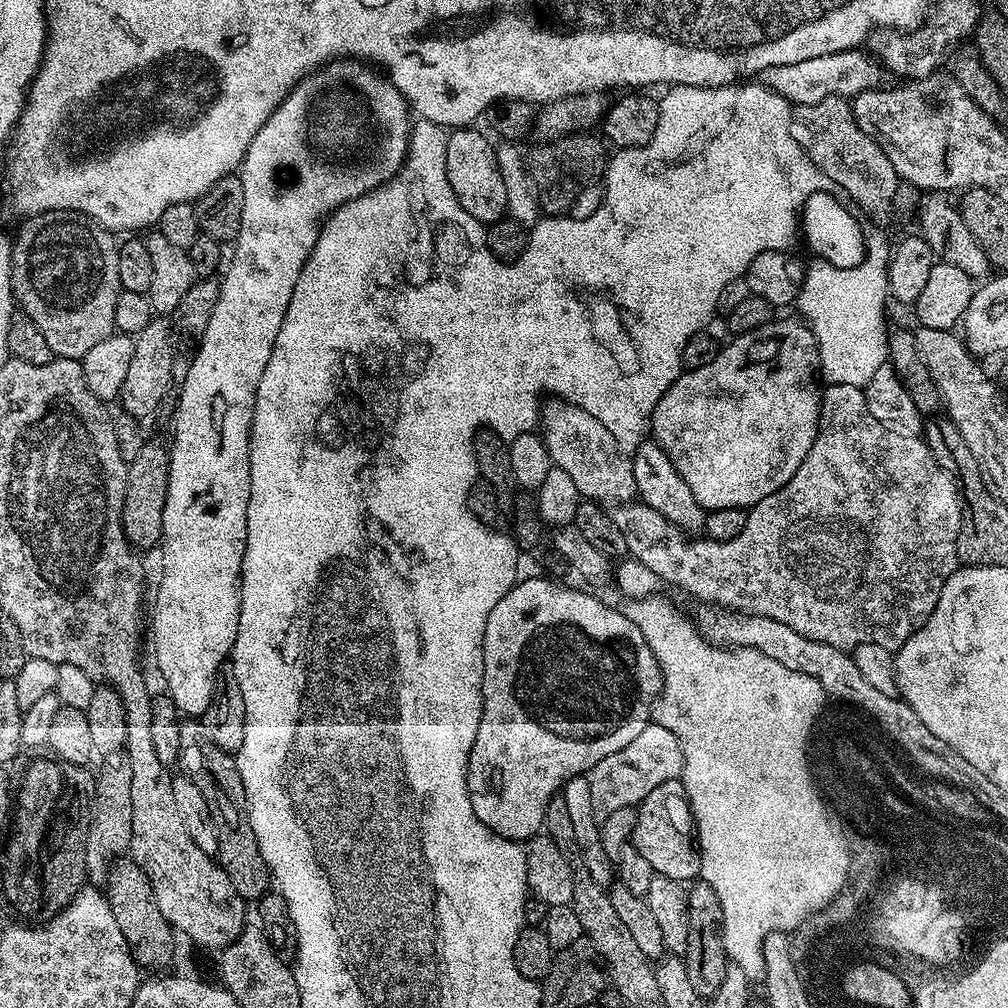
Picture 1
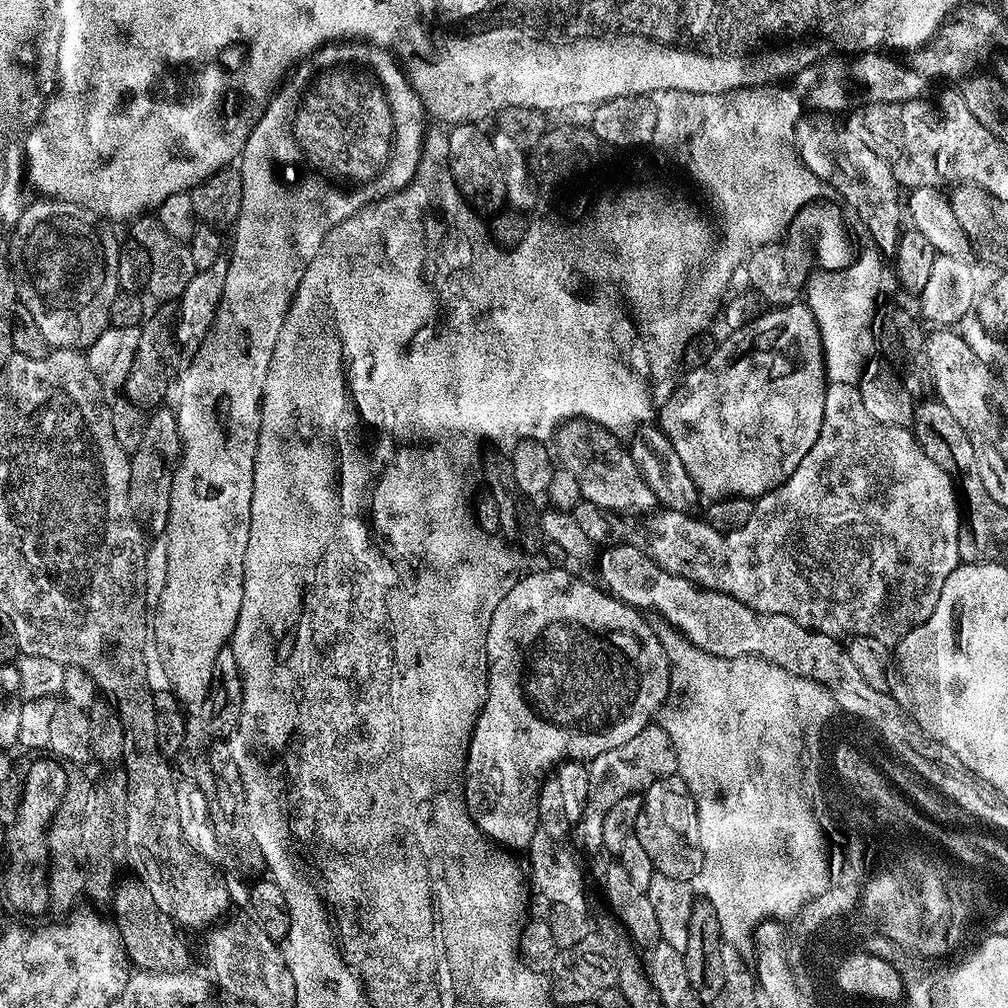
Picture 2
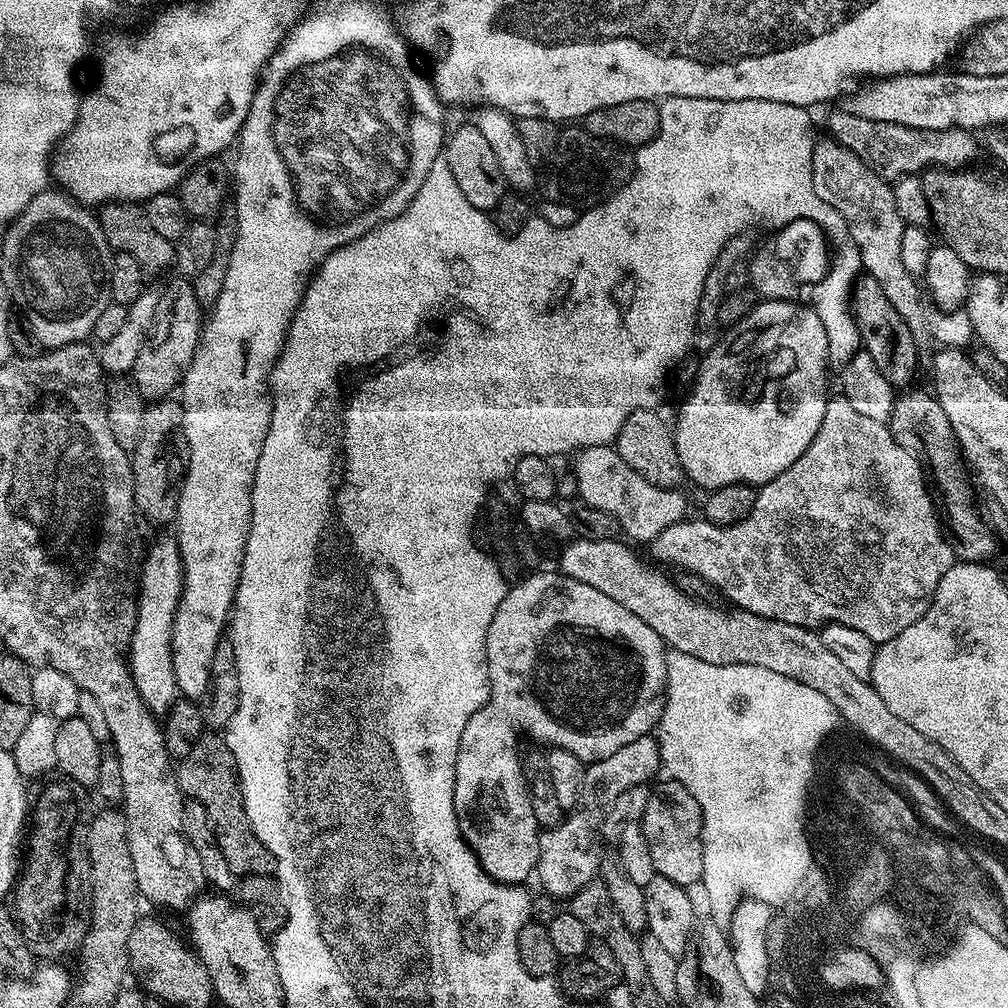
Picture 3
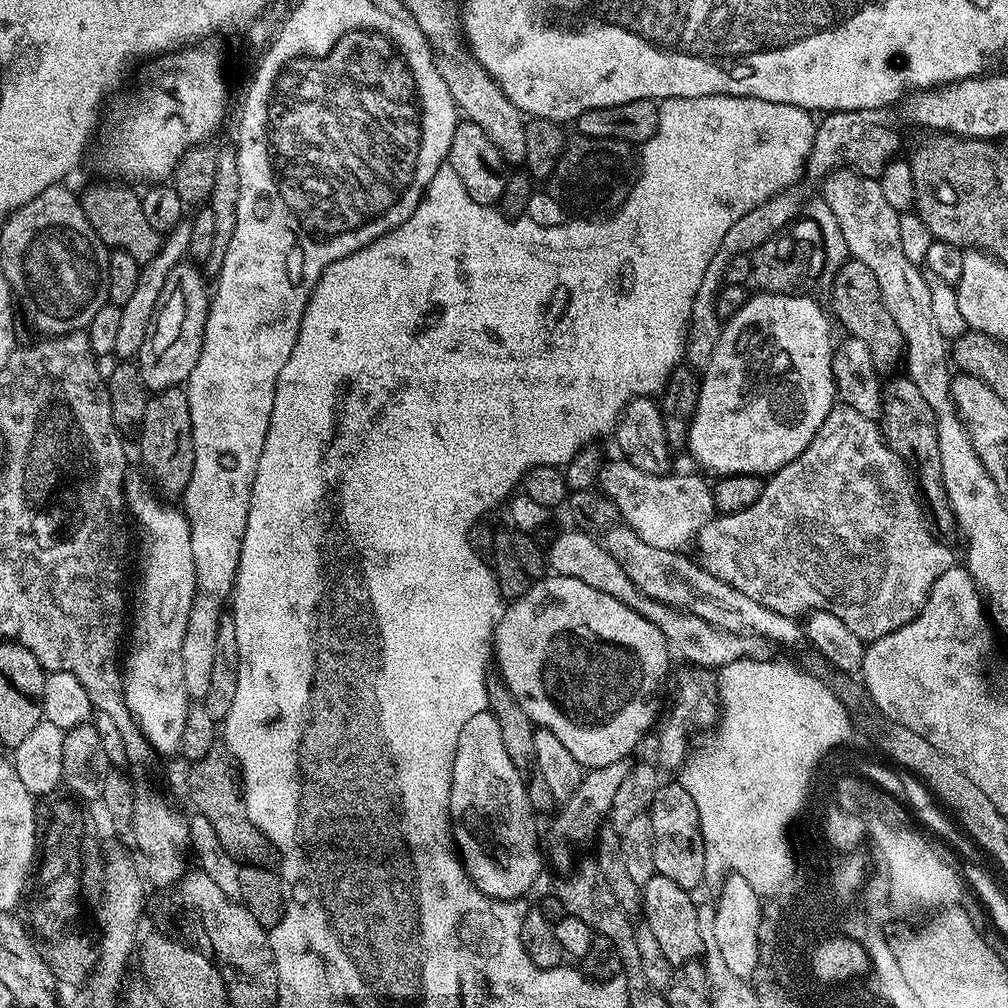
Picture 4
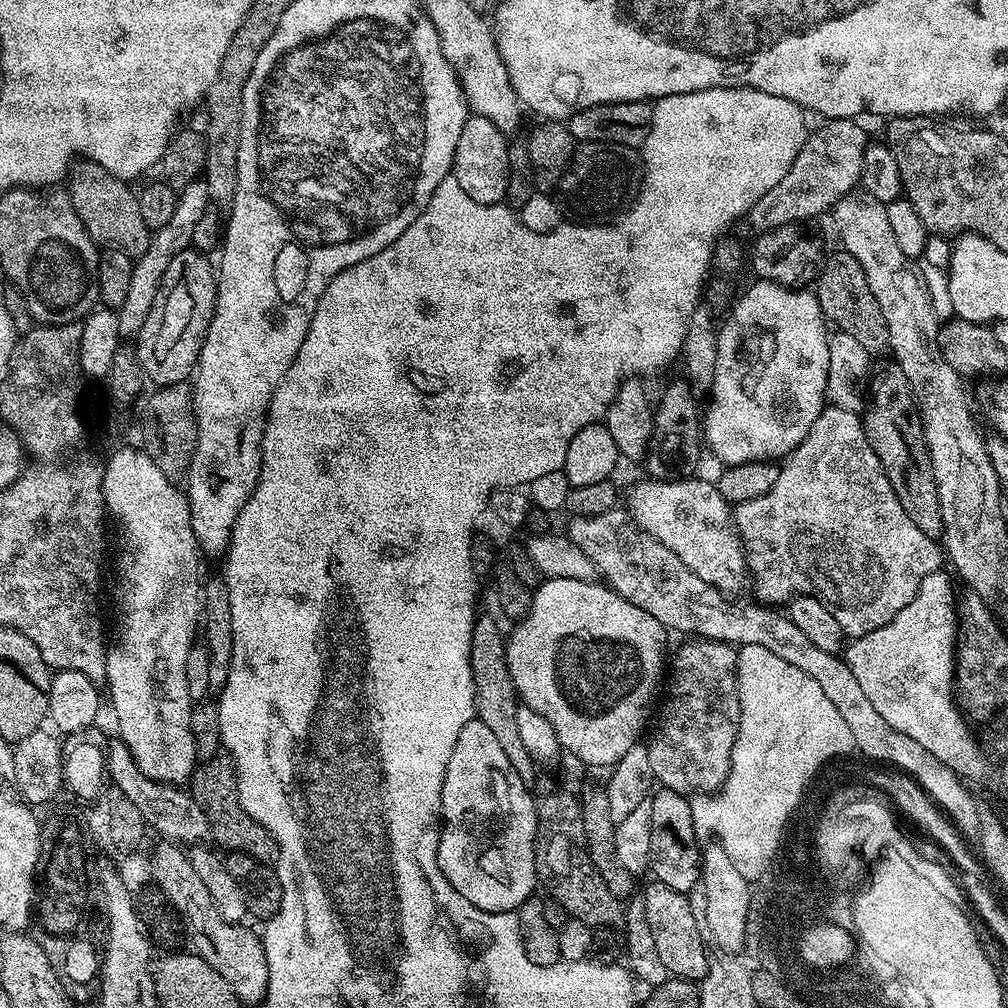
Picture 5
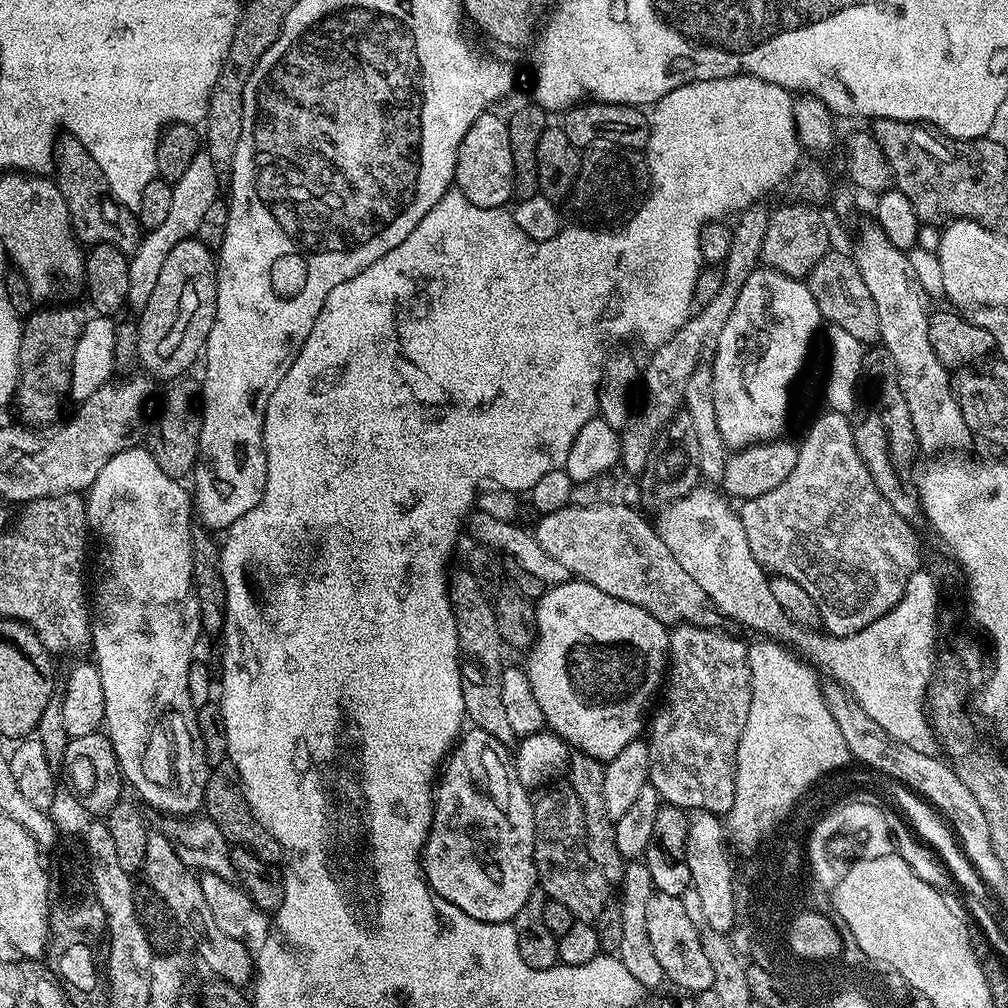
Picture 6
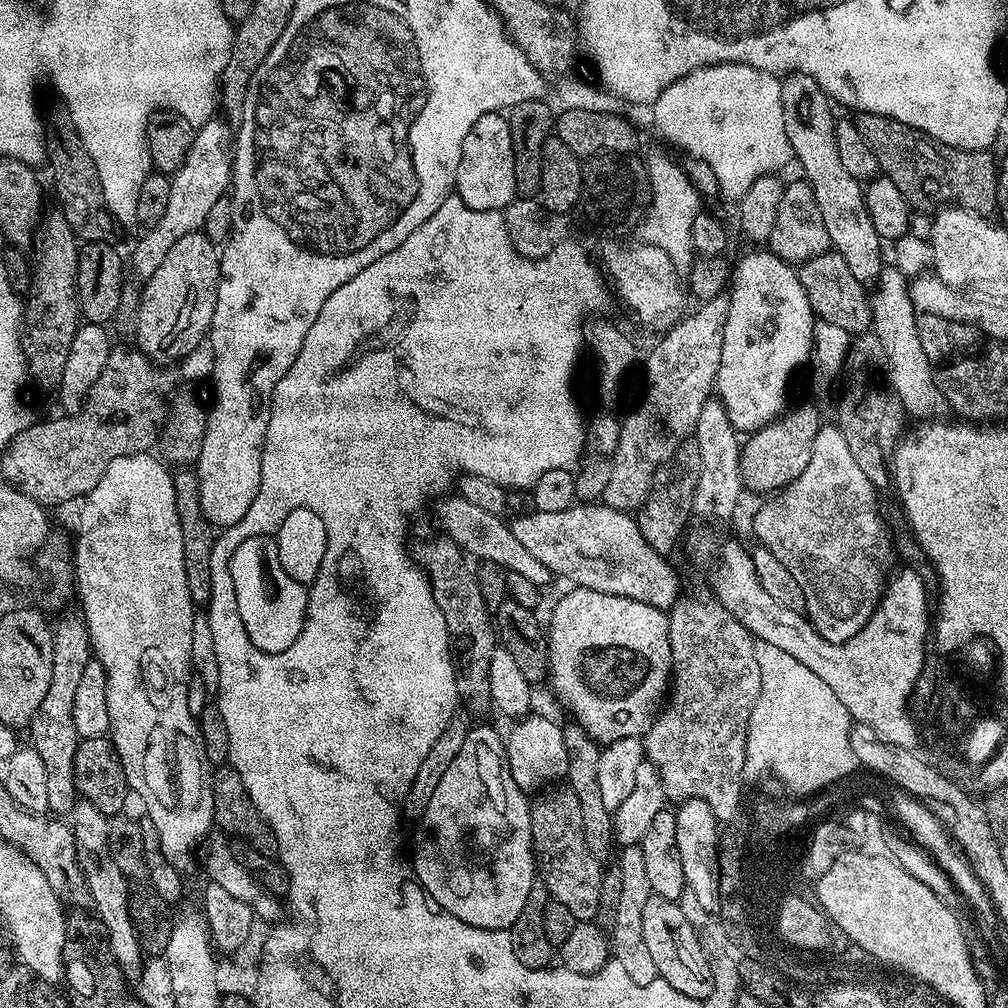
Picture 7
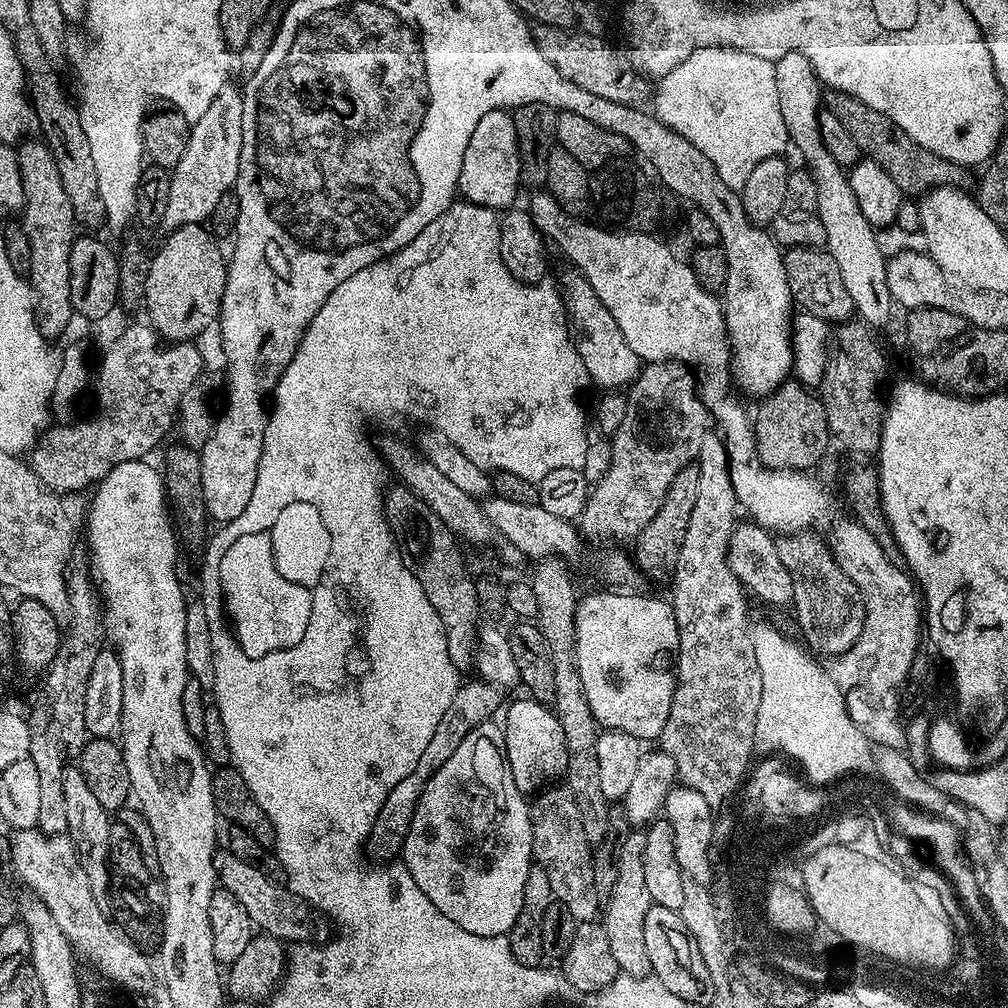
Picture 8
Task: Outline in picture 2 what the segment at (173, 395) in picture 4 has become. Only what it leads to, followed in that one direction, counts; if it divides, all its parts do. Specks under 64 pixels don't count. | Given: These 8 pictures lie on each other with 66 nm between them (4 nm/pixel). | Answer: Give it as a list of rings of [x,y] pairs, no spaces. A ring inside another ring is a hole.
[[[161,406],[147,417],[142,446],[130,453],[130,510],[132,517],[145,533],[167,533],[170,514],[170,490],[172,489],[173,465],[168,465],[164,452],[172,454],[180,451],[180,435],[175,411]]]

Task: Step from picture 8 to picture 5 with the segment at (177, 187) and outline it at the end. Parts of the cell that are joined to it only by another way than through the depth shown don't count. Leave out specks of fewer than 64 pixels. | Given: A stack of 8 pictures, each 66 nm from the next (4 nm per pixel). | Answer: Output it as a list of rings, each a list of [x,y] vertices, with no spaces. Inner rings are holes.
[[[204,178],[190,182],[186,187],[179,189],[170,222],[166,222],[166,226],[155,229],[150,246],[146,246],[146,254],[135,257],[130,274],[130,291],[126,293],[126,302],[122,302],[122,306],[117,311],[121,337],[135,338],[140,335],[142,326],[146,322],[146,314],[150,314],[150,306],[154,306],[154,298],[158,294],[162,274],[166,274],[166,266],[170,266],[172,259],[177,254],[182,254],[182,250],[192,247],[196,223],[202,219],[202,214],[206,214],[209,206],[207,182]]]

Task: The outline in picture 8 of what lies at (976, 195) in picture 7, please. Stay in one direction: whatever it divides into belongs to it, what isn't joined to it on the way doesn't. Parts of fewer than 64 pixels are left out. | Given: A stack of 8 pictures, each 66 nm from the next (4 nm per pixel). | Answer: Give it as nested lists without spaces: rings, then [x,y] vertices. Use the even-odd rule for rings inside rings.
[[[828,90],[823,93],[822,104],[827,111],[834,114],[834,118],[838,118],[838,122],[842,122],[842,126],[846,126],[846,131],[854,137],[854,142],[858,142],[861,153],[867,159],[878,162],[882,170],[886,170],[886,174],[894,178],[894,186],[898,186],[898,190],[905,197],[919,198],[931,188],[956,186],[961,183],[961,165],[951,164],[946,158],[918,146],[918,142],[914,142],[914,138],[910,138],[906,130],[890,122],[886,114],[878,114],[878,110],[858,102],[858,98],[845,92]]]

